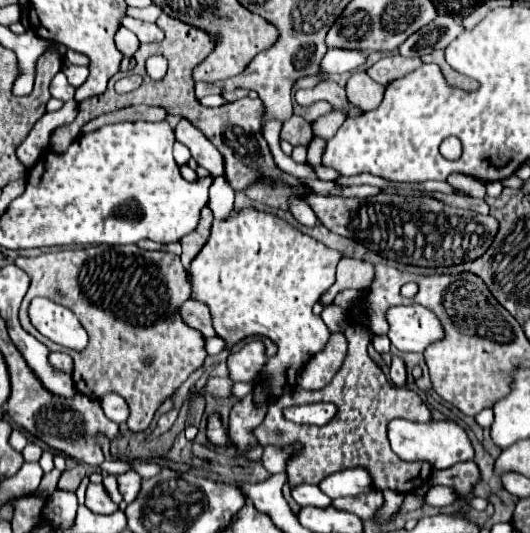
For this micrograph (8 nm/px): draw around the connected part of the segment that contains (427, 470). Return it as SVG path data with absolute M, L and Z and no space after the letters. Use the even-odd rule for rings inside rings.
M354 322L344 336L348 338L348 356L342 368L332 378L332 382L326 388L314 392L296 388L292 394L286 394L278 402L274 402L272 428L268 428L268 432L260 432L260 444L262 446L266 444L288 446L292 442L304 444L298 458L288 462L286 474L290 488L296 488L300 484L320 484L326 476L334 472L364 466L374 476L374 484L378 484L378 490L390 488L390 490L398 490L400 494L414 492L418 488L418 474L422 488L430 480L432 466L428 466L426 462L404 462L398 456L394 456L386 440L386 424L394 418L426 422L430 420L430 410L416 392L388 382L384 372L378 368L378 364L372 362L372 358L366 352L366 346L370 344L370 332L366 330L366 326L362 328L358 322ZM310 402L338 404L338 416L334 416L334 420L330 420L326 426L306 426L284 420L282 408L296 404L310 404Z

